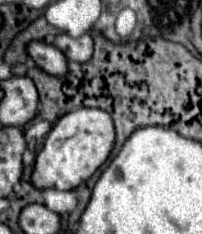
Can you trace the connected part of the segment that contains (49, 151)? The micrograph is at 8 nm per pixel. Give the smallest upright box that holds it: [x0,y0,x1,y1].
[33,108,115,190]

